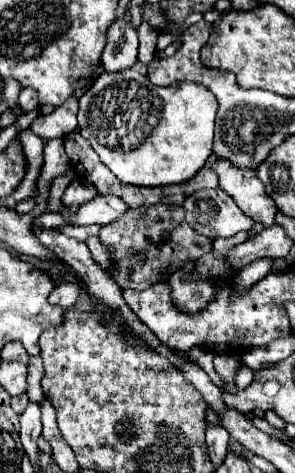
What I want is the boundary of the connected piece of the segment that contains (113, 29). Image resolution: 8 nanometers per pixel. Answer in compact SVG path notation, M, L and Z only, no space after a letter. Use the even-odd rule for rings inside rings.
M126 17L116 19L108 29L108 41L102 53L102 65L106 71L124 71L130 69L136 61L138 61L138 35L134 29L130 29L130 25L126 25Z

